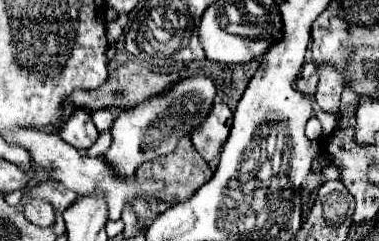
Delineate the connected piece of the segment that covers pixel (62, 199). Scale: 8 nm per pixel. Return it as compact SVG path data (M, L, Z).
M53 180L37 184L33 188L33 192L29 192L29 194L43 196L47 202L51 202L55 206L55 214L63 214L63 210L67 210L77 200L75 192L69 192L65 186L53 182Z

